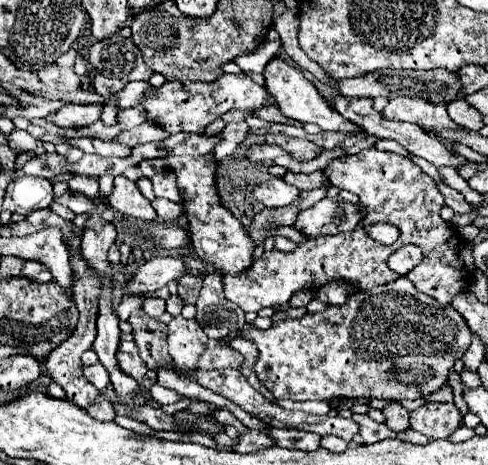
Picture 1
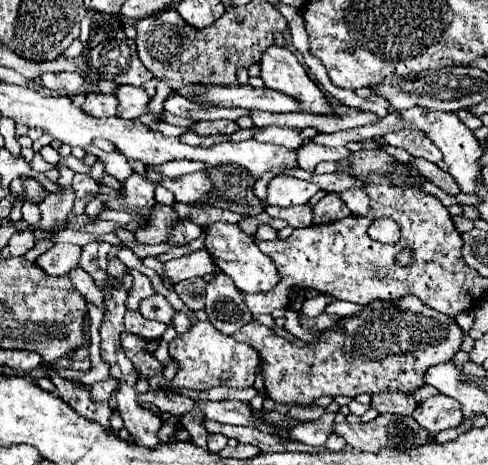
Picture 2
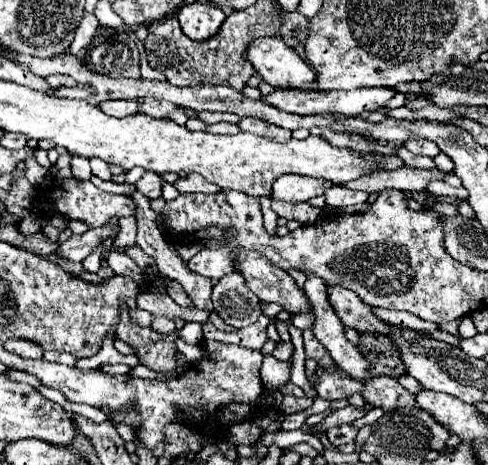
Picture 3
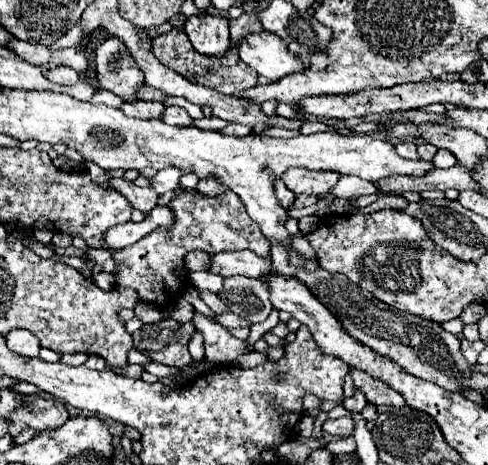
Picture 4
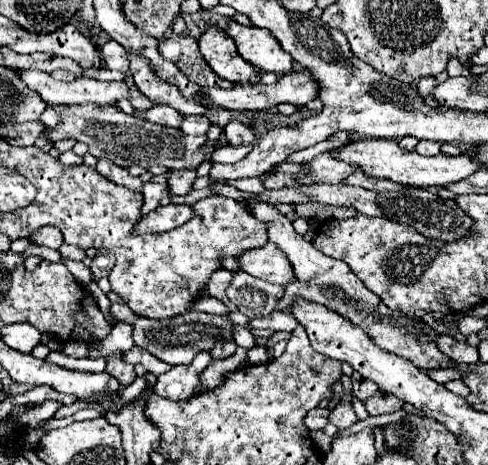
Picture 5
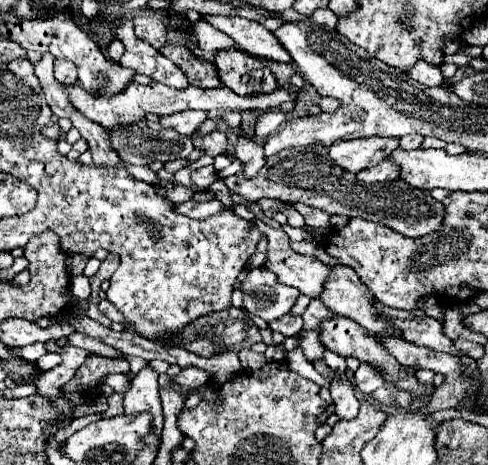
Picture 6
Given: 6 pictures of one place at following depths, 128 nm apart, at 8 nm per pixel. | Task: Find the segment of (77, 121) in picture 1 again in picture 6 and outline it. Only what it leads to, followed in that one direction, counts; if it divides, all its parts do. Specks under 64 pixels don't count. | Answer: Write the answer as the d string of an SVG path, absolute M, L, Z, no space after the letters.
M184 110L184 112L176 112L170 116L162 116L160 124L162 128L172 128L180 134L192 134L196 128L200 128L200 124L206 120L206 112L196 112L196 110Z

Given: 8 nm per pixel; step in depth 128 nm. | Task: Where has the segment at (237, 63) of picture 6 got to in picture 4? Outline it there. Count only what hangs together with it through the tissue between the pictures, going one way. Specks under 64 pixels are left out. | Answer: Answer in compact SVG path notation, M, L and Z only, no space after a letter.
M196 14L186 18L184 32L200 54L222 56L230 48L228 20L218 14Z

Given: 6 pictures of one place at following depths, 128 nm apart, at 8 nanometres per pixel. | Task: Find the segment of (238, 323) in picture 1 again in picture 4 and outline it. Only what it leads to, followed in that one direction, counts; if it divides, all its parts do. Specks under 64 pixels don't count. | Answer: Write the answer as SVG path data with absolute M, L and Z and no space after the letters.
M246 276L224 278L224 288L218 292L218 296L230 312L252 324L264 322L272 310L272 304L268 300L268 286L264 280Z

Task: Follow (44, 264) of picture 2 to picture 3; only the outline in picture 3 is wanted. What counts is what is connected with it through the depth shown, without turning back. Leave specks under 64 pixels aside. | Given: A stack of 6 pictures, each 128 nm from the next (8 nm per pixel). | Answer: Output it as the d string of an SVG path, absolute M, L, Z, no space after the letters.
M102 226L102 228L90 228L86 234L80 234L80 236L72 234L68 240L58 242L58 248L54 250L54 254L64 260L82 262L102 240L110 236L110 232L112 232L110 226Z

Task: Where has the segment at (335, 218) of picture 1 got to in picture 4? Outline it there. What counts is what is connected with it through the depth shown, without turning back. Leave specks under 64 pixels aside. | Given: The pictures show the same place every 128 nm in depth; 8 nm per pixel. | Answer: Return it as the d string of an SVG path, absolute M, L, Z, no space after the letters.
M340 176L338 184L330 190L330 194L334 194L336 198L362 198L368 194L374 194L378 188L374 182L364 182L360 178L352 178L352 176Z

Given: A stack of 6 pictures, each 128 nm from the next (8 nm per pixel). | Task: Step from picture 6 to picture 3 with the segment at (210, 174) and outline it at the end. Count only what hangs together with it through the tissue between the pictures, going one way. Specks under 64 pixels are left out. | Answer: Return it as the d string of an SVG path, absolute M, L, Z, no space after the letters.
M144 172L144 176L134 184L138 192L142 192L146 198L154 200L162 194L162 178L156 172Z

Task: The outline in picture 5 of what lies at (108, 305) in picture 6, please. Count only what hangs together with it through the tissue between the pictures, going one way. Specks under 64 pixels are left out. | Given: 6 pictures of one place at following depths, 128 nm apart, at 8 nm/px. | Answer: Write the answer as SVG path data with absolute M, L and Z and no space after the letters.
M112 304L110 310L120 322L134 324L134 342L138 348L148 350L158 360L162 360L170 366L190 364L198 352L210 350L212 344L216 344L216 340L232 340L232 322L228 320L228 316L214 316L214 314L204 314L204 312L186 312L186 314L168 318L168 320L152 320L152 318L136 316L124 304Z

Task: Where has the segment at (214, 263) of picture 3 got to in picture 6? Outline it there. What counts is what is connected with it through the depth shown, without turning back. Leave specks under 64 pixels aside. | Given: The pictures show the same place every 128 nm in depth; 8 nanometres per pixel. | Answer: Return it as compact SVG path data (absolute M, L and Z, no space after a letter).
M268 226L268 258L264 268L276 274L280 284L288 284L308 298L320 296L320 284L324 284L324 272L328 272L318 258L294 252L286 232L272 226Z

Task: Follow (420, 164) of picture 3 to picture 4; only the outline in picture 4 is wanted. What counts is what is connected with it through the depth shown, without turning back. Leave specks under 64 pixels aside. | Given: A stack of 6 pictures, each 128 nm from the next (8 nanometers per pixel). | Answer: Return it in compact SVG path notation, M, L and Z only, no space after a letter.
M398 142L398 144L396 144L396 152L398 152L402 158L408 158L408 160L420 159L418 152L416 152L414 142Z

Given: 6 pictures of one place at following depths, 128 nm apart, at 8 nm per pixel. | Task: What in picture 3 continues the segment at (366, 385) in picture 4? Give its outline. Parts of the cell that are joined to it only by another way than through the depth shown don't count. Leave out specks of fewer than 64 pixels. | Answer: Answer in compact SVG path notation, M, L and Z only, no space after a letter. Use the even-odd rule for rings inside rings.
M308 276L304 292L316 314L316 322L310 328L316 340L350 376L356 376L356 380L368 380L368 360L364 360L358 348L344 338L344 324L340 324L340 318L334 314L328 302L324 280L318 280L318 276ZM376 376L368 380L368 388L362 392L364 400L382 410L396 410L404 406L416 406L416 396L402 388L390 376Z

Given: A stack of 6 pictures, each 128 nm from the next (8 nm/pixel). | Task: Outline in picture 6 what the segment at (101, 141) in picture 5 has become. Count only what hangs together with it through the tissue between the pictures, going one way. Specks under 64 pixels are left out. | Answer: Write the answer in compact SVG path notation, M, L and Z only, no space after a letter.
M138 122L106 132L108 142L118 152L118 156L124 162L136 166L146 166L156 160L170 162L176 158L186 158L194 150L190 136L182 136L166 128L162 128L160 132L152 132L148 126Z

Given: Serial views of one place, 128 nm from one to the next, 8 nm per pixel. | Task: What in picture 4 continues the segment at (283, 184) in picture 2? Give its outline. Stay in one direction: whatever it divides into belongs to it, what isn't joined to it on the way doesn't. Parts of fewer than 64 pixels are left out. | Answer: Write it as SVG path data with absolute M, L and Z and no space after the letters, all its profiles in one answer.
M290 168L282 182L288 190L298 194L326 194L336 184L338 176L332 172L308 172L306 168Z

